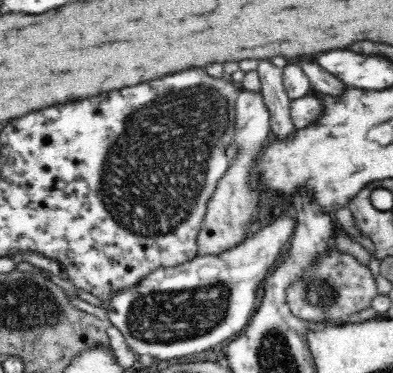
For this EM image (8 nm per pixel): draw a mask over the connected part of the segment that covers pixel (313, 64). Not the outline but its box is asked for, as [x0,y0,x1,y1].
[293,56,347,97]

